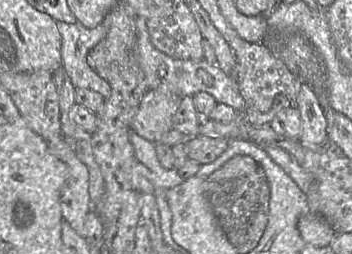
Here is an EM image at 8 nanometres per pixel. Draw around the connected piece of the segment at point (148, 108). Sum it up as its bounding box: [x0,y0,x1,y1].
[132,83,181,142]

